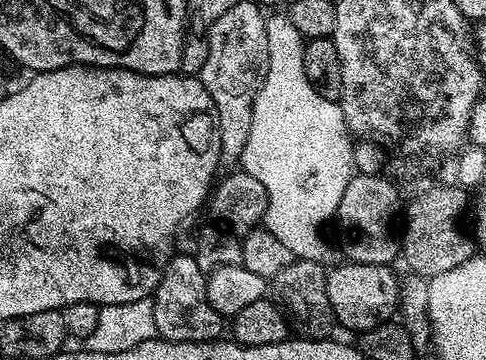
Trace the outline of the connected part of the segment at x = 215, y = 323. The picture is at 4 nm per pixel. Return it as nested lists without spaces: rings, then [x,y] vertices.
[[[191,254],[171,256],[152,294],[158,337],[164,341],[216,341],[223,336],[224,318],[207,299],[206,274]]]

